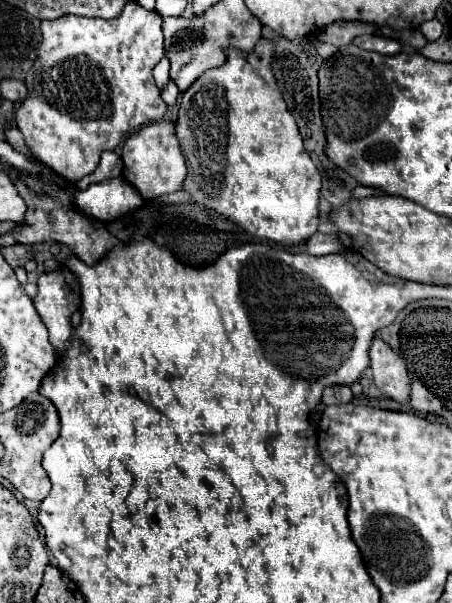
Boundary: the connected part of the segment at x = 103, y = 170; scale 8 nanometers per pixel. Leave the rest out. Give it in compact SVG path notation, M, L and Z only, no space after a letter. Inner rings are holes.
M107 151L107 153L103 153L101 163L97 165L97 169L95 169L91 175L83 177L83 179L77 183L77 187L79 187L79 189L87 189L91 183L99 183L99 181L103 181L103 179L121 177L121 173L123 173L121 157L119 157L115 151Z

